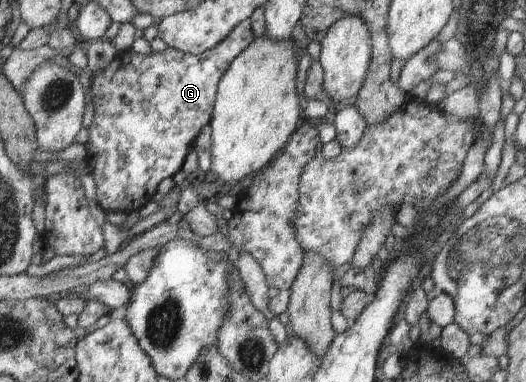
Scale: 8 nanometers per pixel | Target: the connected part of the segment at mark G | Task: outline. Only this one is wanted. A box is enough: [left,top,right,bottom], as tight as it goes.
[85,19,254,213]

